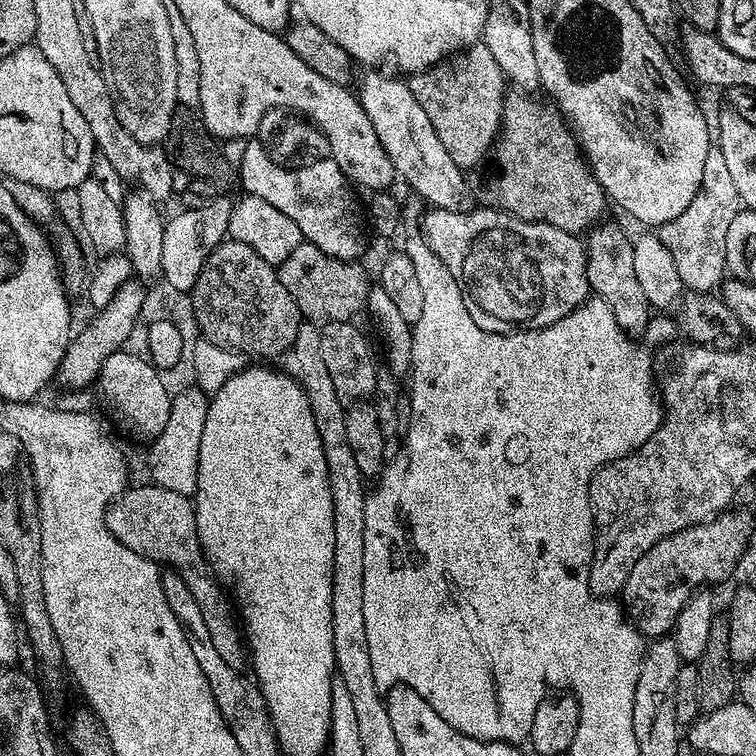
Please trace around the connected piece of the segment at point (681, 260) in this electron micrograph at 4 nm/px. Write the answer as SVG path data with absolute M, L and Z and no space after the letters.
M713 146L706 154L706 166L702 170L702 182L698 186L698 194L694 194L694 202L690 202L690 206L686 206L686 210L682 210L678 218L659 225L658 228L662 246L670 250L674 266L678 266L678 278L682 278L688 292L712 292L721 287L726 276L726 233L734 214L738 214L741 210L738 186L734 186L734 177L726 166L726 158L722 158L720 147Z

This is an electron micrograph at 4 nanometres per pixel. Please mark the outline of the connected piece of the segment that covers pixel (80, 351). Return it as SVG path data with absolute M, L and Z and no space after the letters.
M127 282L121 285L109 304L97 311L91 323L81 333L69 339L68 348L64 351L64 357L60 359L54 377L55 383L61 384L61 389L87 389L95 385L100 379L100 371L106 358L110 358L110 354L121 351L127 345L124 343L131 338L132 331L140 320L140 311L144 308L145 285L135 283Z

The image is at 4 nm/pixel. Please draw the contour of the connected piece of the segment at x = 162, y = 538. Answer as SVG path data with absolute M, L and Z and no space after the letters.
M145 482L141 488L128 486L105 510L105 522L110 533L123 546L128 546L135 554L145 556L148 560L155 560L161 566L167 566L178 574L178 578L182 578L190 594L194 594L194 602L198 602L202 609L202 618L210 629L210 639L214 641L218 655L226 662L226 666L243 669L246 664L246 637L238 623L229 593L212 575L208 559L204 557L193 501L182 494L174 494L172 488L162 488L151 482Z

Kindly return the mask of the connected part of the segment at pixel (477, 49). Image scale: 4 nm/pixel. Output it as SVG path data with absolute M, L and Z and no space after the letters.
M482 42L471 44L469 48L456 52L453 56L447 56L432 68L424 72L414 72L407 77L407 86L418 98L418 106L426 110L426 118L430 118L430 126L434 126L434 134L442 138L442 146L450 153L450 158L459 168L471 170L475 164L484 160L484 155L493 151L496 138L500 135L500 123L504 117L504 97L506 95L506 81L502 70L495 60L494 54Z

